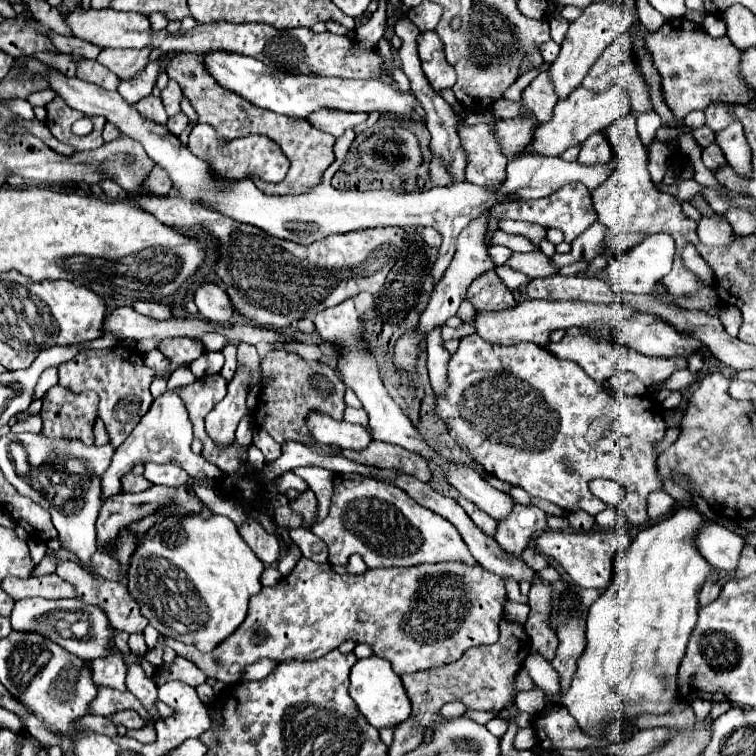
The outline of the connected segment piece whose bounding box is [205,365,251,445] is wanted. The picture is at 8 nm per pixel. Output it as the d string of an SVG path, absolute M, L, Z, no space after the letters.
M245 365L237 367L235 377L229 381L225 399L205 417L207 433L219 445L229 445L235 439L235 429L241 417L247 413L249 381L251 381L251 371Z

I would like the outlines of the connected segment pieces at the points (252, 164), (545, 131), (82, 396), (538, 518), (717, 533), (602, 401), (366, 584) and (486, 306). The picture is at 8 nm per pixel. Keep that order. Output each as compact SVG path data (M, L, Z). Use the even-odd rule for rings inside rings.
M197 123L191 129L187 147L193 155L197 155L201 161L205 161L211 169L211 175L217 181L223 181L223 183L243 181L243 179L249 179L249 177L259 177L261 181L279 183L279 181L285 179L287 169L289 169L289 159L281 153L281 149L273 141L267 141L261 135L249 135L249 137L233 139L231 143L221 143L215 129L207 123Z
M581 85L575 91L571 91L567 95L567 99L557 101L557 105L553 109L553 117L547 123L537 125L533 141L523 149L523 153L557 157L565 149L569 149L573 145L581 145L587 137L591 137L593 133L599 133L601 129L605 129L605 125L613 123L617 117L623 117L627 111L631 111L631 107L629 107L627 91L623 87L613 85L609 91L593 93Z
M55 385L43 399L43 433L49 437L75 437L93 443L93 421L97 417L97 393L71 393Z
M517 505L517 509L513 509L513 517L509 517L509 521L499 521L497 523L497 543L511 553L513 557L521 559L529 539L535 533L541 533L548 528L547 513L541 511L535 505Z
M705 523L695 533L695 547L709 565L713 565L715 569L731 571L737 569L743 537L717 523Z
M477 335L461 339L457 353L449 361L449 387L443 397L435 399L435 413L453 429L459 445L477 457L485 471L497 479L509 481L525 489L533 497L547 499L565 511L587 511L597 515L607 509L607 503L597 499L587 483L595 477L613 479L625 489L625 499L617 511L623 525L645 523L647 495L651 491L663 491L663 481L657 475L659 451L655 443L665 437L663 407L647 395L617 397L603 383L591 379L573 361L557 359L549 349L525 343L513 345L513 349L501 349L489 345ZM567 465L573 469L567 471Z
M301 557L295 569L277 585L263 587L261 593L253 597L241 629L237 629L233 637L225 639L217 649L213 649L213 653L201 653L191 645L177 643L173 639L167 639L167 645L173 647L179 657L193 661L201 671L205 671L207 677L227 685L237 683L245 667L263 657L275 659L279 663L289 659L309 661L327 655L345 641L369 645L377 657L391 661L397 675L403 675L455 661L471 647L495 643L499 639L499 621L503 617L505 597L507 591L501 577L489 573L481 565L467 565L463 561L423 563L407 569L369 569L365 575L339 575L331 569L329 563L315 563L307 557Z
M487 271L469 285L465 299L469 299L479 311L501 311L515 305L515 297L509 287L497 277L495 271Z

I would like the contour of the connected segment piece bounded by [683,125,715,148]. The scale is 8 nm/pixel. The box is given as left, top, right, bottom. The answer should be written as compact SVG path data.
M684 125L683 132L692 134L694 139L702 148L708 147L709 145L715 143L715 132L707 126L692 130Z

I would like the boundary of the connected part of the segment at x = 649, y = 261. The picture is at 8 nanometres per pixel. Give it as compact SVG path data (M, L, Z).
M665 233L649 235L643 243L627 251L625 255L613 257L609 263L609 275L611 275L611 287L615 293L653 293L653 285L661 281L671 271L671 261L675 255L675 243L673 237Z

